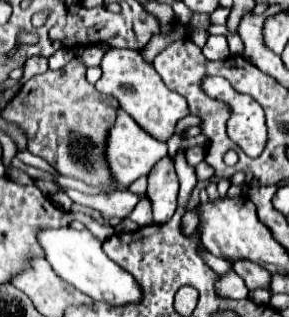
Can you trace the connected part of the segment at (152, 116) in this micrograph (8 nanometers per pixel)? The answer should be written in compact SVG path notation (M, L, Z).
M109 49L101 59L103 77L97 81L97 89L119 101L121 109L127 111L147 133L159 141L167 141L175 133L175 123L189 115L187 101L165 87L153 65L145 63L135 49Z

